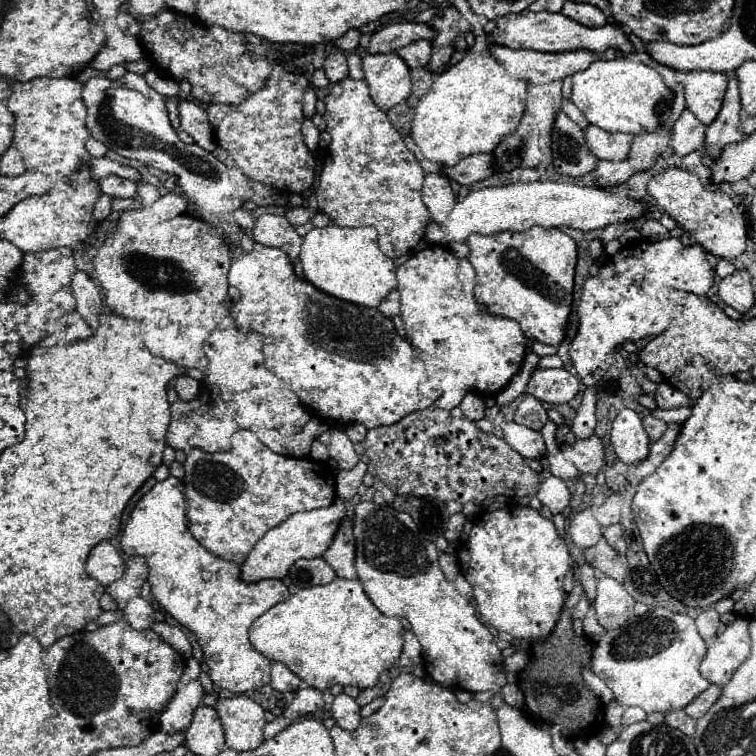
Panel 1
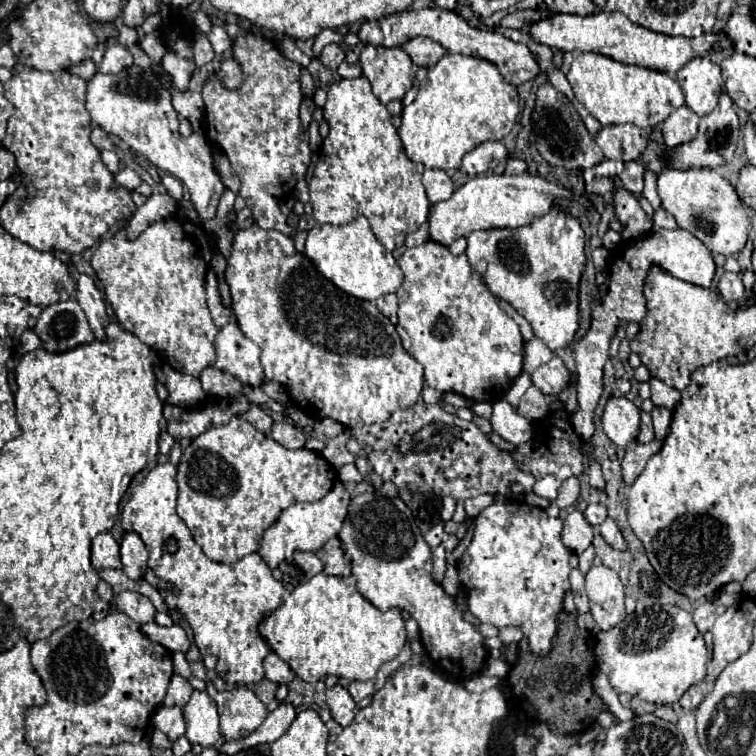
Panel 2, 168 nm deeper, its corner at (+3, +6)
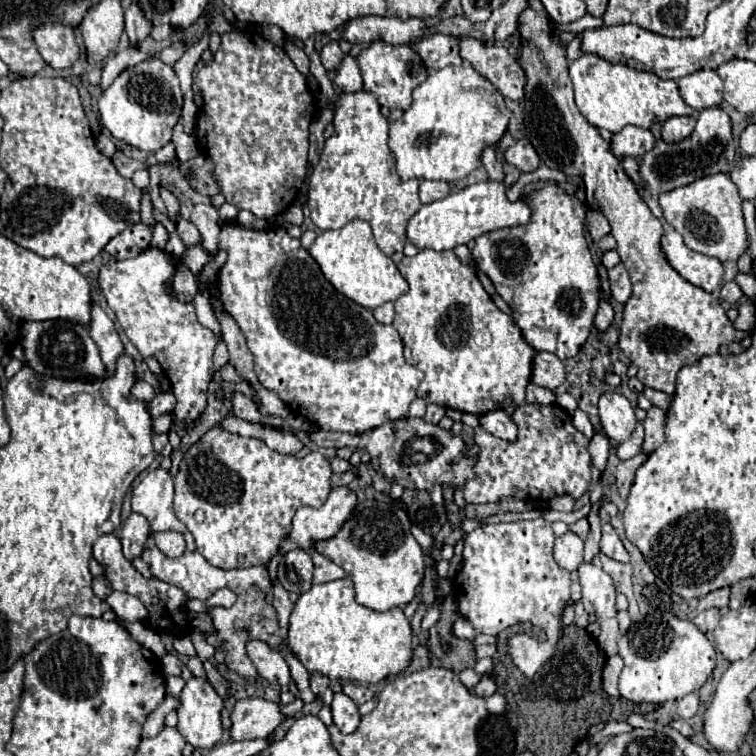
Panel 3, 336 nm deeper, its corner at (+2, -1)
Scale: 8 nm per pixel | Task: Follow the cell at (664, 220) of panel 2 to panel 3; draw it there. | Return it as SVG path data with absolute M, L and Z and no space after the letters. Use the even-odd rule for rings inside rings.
M719 107L703 109L693 133L679 141L679 143L665 143L659 139L655 147L643 155L643 161L639 165L639 175L643 181L643 199L653 211L657 219L663 219L663 213L659 209L657 197L665 191L689 185L701 177L713 175L713 173L727 173L735 167L735 153L737 153L737 143L731 133L731 121L727 113Z

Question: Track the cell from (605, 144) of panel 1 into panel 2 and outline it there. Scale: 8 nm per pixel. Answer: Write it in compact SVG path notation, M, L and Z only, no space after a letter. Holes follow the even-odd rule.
M634 124L604 126L594 140L600 146L604 158L628 162L642 156L644 148L648 146L648 130L642 130Z

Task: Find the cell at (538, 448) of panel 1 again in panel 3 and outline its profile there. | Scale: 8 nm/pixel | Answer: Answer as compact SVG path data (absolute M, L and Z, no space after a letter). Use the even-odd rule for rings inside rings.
M501 409L499 411L489 411L489 413L481 415L479 423L481 423L481 427L487 433L491 433L491 435L495 435L499 439L507 439L507 441L515 441L517 439L517 427L515 427L515 423Z

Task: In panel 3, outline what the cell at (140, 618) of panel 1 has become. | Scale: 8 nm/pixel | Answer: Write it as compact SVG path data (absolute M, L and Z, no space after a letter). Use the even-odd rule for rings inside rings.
M113 591L105 601L111 605L111 609L117 613L117 617L121 617L125 621L143 621L147 617L145 605L137 597L125 595L123 591Z

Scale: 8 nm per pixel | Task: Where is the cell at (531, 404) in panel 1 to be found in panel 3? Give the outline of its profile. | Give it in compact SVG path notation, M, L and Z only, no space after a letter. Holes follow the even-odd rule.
M535 383L527 385L527 403L539 403L539 405L553 405L557 399L555 391L549 391L547 387L537 387Z

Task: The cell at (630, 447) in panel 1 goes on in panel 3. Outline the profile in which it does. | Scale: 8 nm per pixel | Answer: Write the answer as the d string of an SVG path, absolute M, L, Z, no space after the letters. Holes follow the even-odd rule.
M609 391L599 397L599 417L605 435L615 443L629 439L637 423L631 403L617 391Z

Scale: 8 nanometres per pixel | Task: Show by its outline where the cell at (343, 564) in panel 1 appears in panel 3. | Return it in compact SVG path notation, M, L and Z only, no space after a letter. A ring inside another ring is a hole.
M311 551L311 559L313 559L313 565L315 565L313 583L327 583L327 581L335 581L335 579L345 577L345 571L339 565L335 565L331 559L323 557L321 553Z

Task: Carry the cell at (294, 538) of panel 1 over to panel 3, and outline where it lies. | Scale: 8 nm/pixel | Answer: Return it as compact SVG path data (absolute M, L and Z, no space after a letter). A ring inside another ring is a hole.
M333 487L331 493L329 493L329 497L327 497L327 501L325 501L321 507L317 507L317 509L315 509L315 507L301 507L301 509L295 513L295 517L293 517L293 531L291 531L291 535L289 535L287 539L283 539L281 551L279 551L279 553L271 559L271 563L267 565L271 580L276 579L277 565L279 565L281 557L283 557L287 551L291 551L293 547L303 547L305 551L309 551L313 541L321 541L321 539L333 537L333 535L341 529L341 525L349 519L355 503L357 503L357 495L355 495L349 487Z

